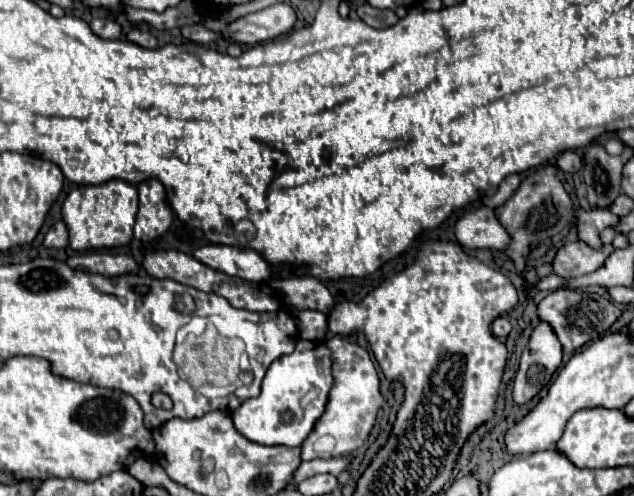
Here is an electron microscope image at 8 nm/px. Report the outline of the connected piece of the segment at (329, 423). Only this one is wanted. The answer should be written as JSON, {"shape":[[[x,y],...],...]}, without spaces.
{"shape":[[[341,336],[327,340],[327,346],[333,352],[335,386],[329,394],[329,404],[325,414],[319,418],[313,432],[307,436],[307,440],[301,446],[303,460],[333,458],[333,456],[349,454],[357,450],[359,446],[363,446],[363,442],[369,438],[371,428],[377,420],[377,412],[383,408],[383,402],[385,402],[379,390],[377,370],[365,348],[361,348],[359,344],[351,344],[349,340],[343,340]]]}

